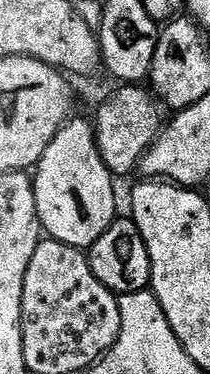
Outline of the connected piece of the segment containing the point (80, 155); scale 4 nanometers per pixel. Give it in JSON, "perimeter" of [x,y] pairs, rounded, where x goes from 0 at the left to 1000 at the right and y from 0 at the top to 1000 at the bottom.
{"perimeter":[[[419,318],[314,321],[262,369],[243,369],[224,401],[205,401],[205,422],[176,436],[152,476],[176,580],[229,639],[419,668],[538,599],[548,473],[471,412],[443,334]]]}

